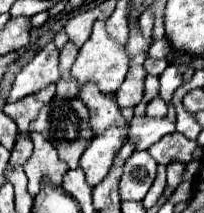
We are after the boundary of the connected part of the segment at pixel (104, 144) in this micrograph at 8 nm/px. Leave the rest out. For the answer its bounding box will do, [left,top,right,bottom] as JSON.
[81,107,133,187]

